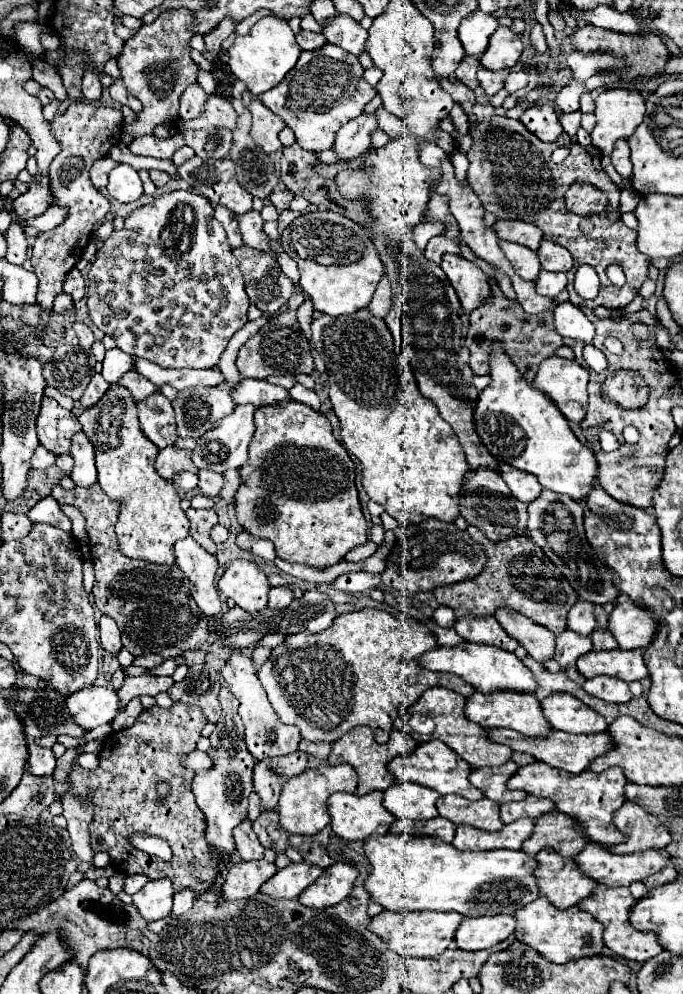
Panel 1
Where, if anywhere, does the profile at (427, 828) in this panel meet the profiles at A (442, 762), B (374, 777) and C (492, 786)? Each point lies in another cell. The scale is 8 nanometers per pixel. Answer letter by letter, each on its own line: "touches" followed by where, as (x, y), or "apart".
A: apart
B: apart
C: apart

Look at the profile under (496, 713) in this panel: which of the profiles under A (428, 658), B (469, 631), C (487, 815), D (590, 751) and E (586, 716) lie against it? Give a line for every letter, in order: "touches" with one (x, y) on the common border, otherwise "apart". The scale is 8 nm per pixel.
A: touches (504, 690)
B: apart
C: apart
D: touches (520, 732)
E: touches (546, 717)

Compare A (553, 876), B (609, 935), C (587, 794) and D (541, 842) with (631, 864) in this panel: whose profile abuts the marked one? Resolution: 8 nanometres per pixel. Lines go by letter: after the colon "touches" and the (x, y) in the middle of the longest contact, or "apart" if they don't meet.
A: touches (584, 872)
B: touches (613, 886)
C: touches (599, 843)
D: touches (582, 850)

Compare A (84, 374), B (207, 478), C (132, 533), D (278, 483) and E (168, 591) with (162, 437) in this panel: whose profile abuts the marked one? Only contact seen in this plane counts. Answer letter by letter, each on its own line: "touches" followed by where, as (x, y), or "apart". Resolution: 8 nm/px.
A: apart
B: apart
C: touches (142, 430)
D: apart
E: apart

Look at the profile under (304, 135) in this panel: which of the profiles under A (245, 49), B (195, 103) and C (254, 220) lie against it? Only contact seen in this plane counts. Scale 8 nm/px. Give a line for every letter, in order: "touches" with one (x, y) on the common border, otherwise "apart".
A: touches (284, 76)
B: apart
C: apart

